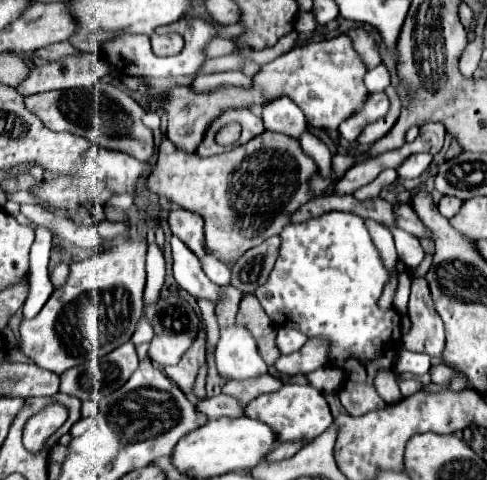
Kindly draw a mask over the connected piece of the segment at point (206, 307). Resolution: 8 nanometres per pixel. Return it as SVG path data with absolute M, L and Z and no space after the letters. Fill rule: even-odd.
M199 300L199 308L201 308L201 314L203 314L205 326L207 326L207 344L211 348L215 348L215 344L219 340L219 324L217 324L215 310L213 310L213 306L207 300Z

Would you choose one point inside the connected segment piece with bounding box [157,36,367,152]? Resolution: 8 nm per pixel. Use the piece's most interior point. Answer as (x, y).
(325, 79)

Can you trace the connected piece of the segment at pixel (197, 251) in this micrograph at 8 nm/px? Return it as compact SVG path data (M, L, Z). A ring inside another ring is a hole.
M177 208L177 210L171 210L169 212L169 228L171 232L195 254L195 256L205 256L205 250L203 250L203 244L201 240L205 238L203 236L203 222L201 222L201 216L197 216L195 212L189 212L189 210L183 210L183 208Z

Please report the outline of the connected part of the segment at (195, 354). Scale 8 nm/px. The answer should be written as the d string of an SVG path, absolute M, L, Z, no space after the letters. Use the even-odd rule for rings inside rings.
M201 328L197 340L193 342L193 346L189 348L189 352L181 358L181 362L177 366L169 366L165 368L165 374L185 392L193 392L195 386L195 378L199 374L199 368L205 364L205 328Z

